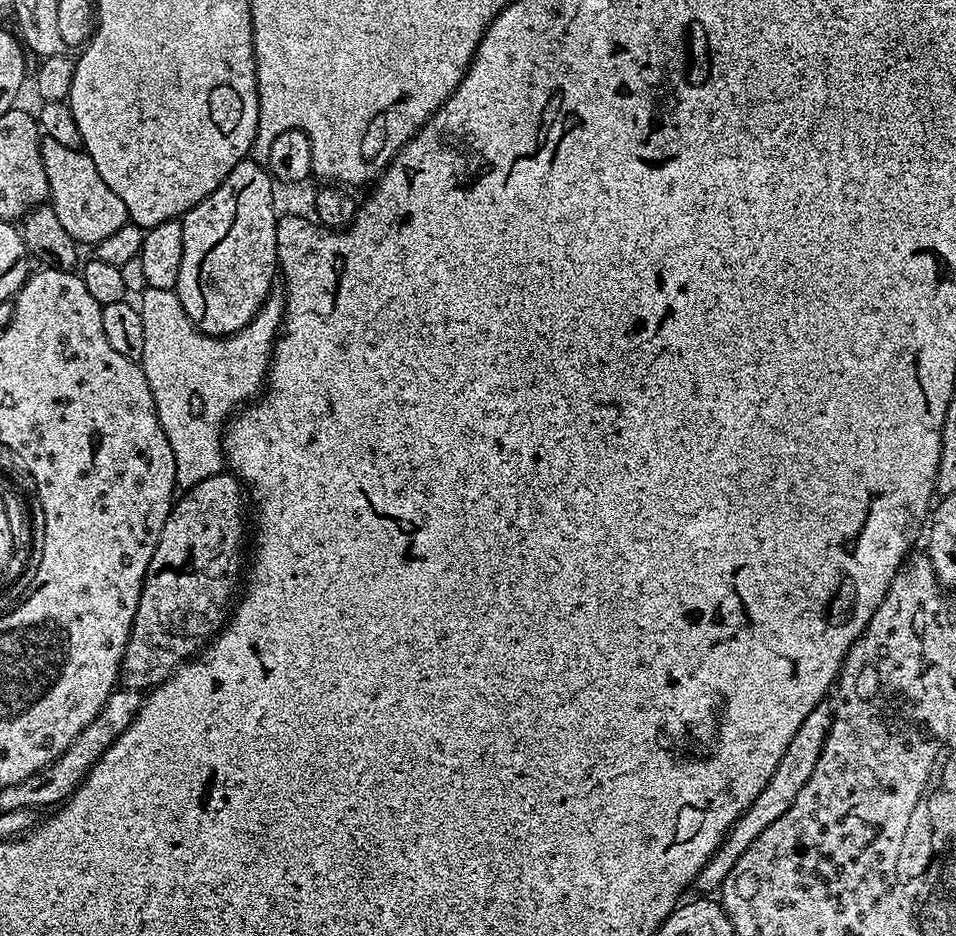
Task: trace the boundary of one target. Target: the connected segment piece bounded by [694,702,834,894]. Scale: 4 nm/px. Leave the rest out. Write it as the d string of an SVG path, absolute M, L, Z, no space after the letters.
M828 702L814 706L814 710L810 710L810 714L806 714L806 722L802 722L802 726L798 726L798 731L794 733L790 746L786 746L786 754L782 754L774 774L770 774L770 782L766 782L766 790L762 790L762 794L758 794L758 798L754 798L754 802L745 810L743 816L740 816L732 824L731 830L725 834L723 842L720 843L720 848L714 850L714 854L706 862L706 866L702 866L702 870L696 875L694 888L695 891L700 891L697 893L719 893L730 870L734 870L734 866L738 866L738 858L742 858L742 854L746 854L746 850L750 850L750 846L754 846L755 840L772 823L778 822L778 818L782 818L782 814L786 814L786 810L790 810L790 806L794 806L794 798L798 798L802 786L806 786L806 782L810 782L810 774L814 774L814 766L818 766L818 758L822 758L822 750L826 746L826 738L832 729L833 719L834 708Z

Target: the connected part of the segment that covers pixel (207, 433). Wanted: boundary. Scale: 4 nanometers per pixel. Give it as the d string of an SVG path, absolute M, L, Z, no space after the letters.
M145 288L139 293L138 307L142 314L142 335L146 338L142 346L142 358L138 363L146 374L158 422L170 442L170 450L174 450L177 485L187 490L225 471L222 437L226 421L265 387L272 345L276 343L284 322L284 298L280 294L269 296L268 301L260 307L260 313L233 336L208 336L198 331L194 322L190 322L186 310L182 310L182 302L176 297L175 291L170 289Z

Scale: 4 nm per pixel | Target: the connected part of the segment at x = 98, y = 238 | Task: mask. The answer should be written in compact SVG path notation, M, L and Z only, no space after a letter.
M47 138L40 141L40 153L42 154L42 166L46 166L46 182L48 183L48 199L54 214L58 214L58 222L62 222L62 227L66 229L66 234L76 240L77 245L95 246L101 244L110 234L122 230L124 224L129 223L128 211L123 204L122 198L102 182L102 174L98 174L98 166L83 150L70 150L70 146L61 146L58 142Z

